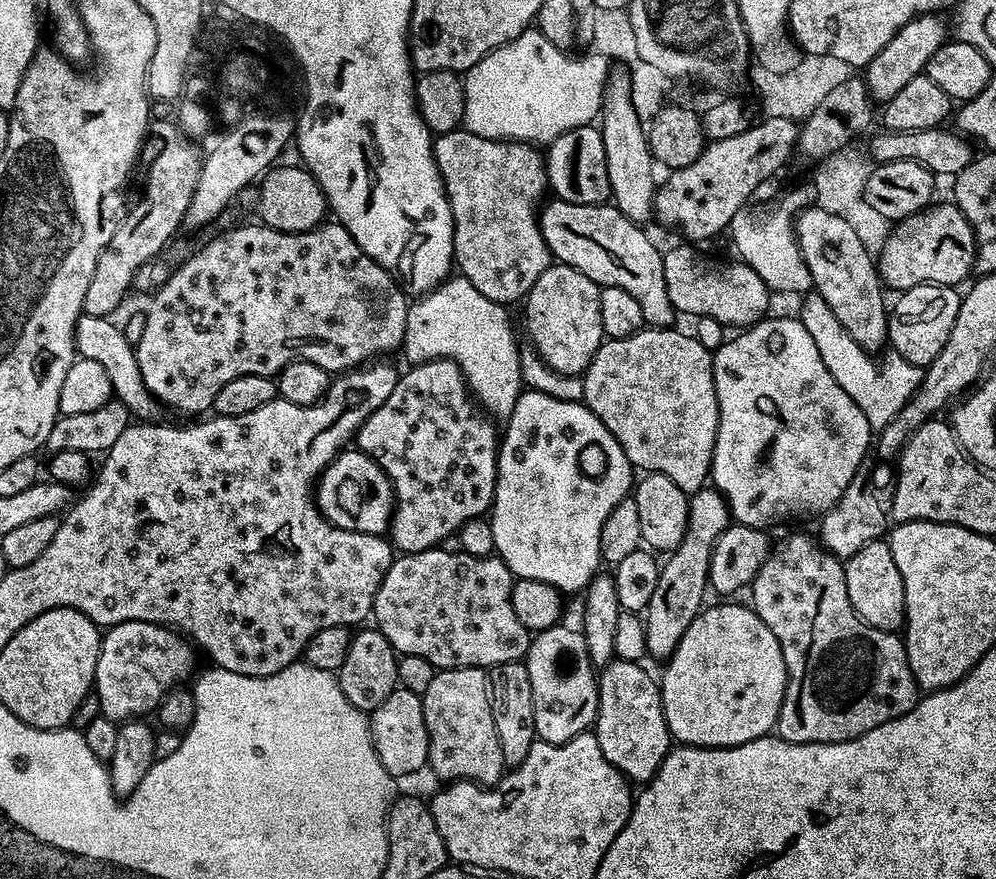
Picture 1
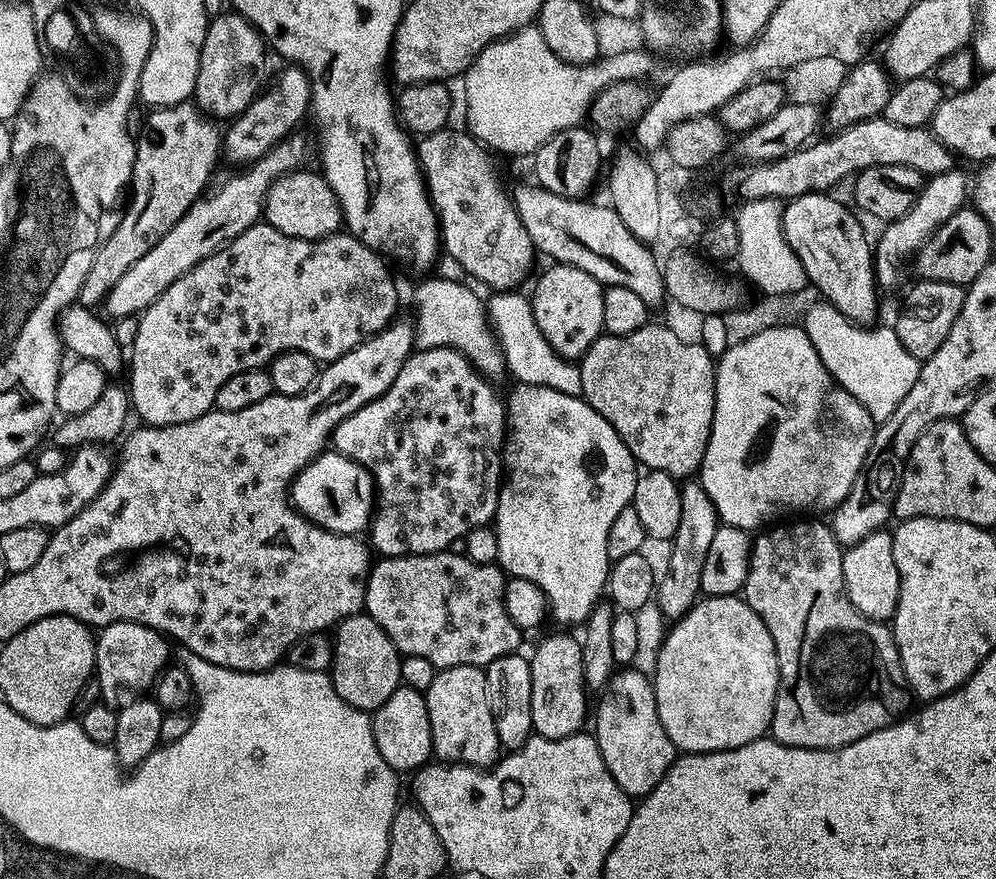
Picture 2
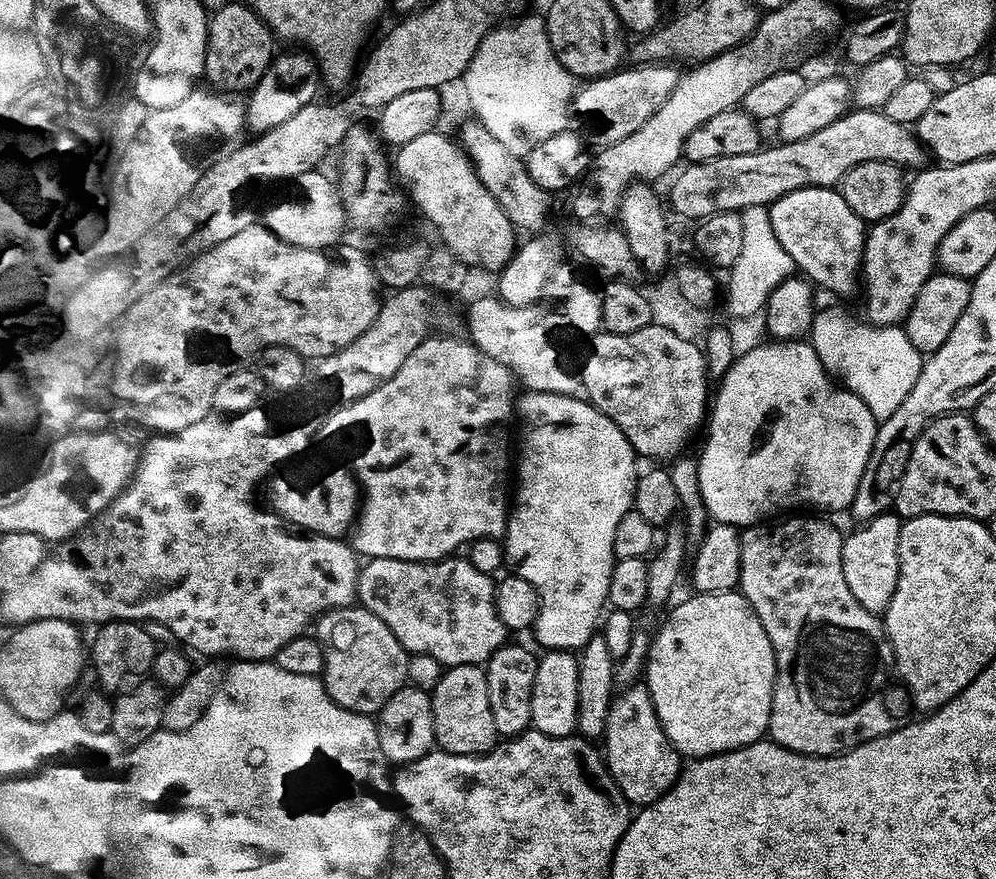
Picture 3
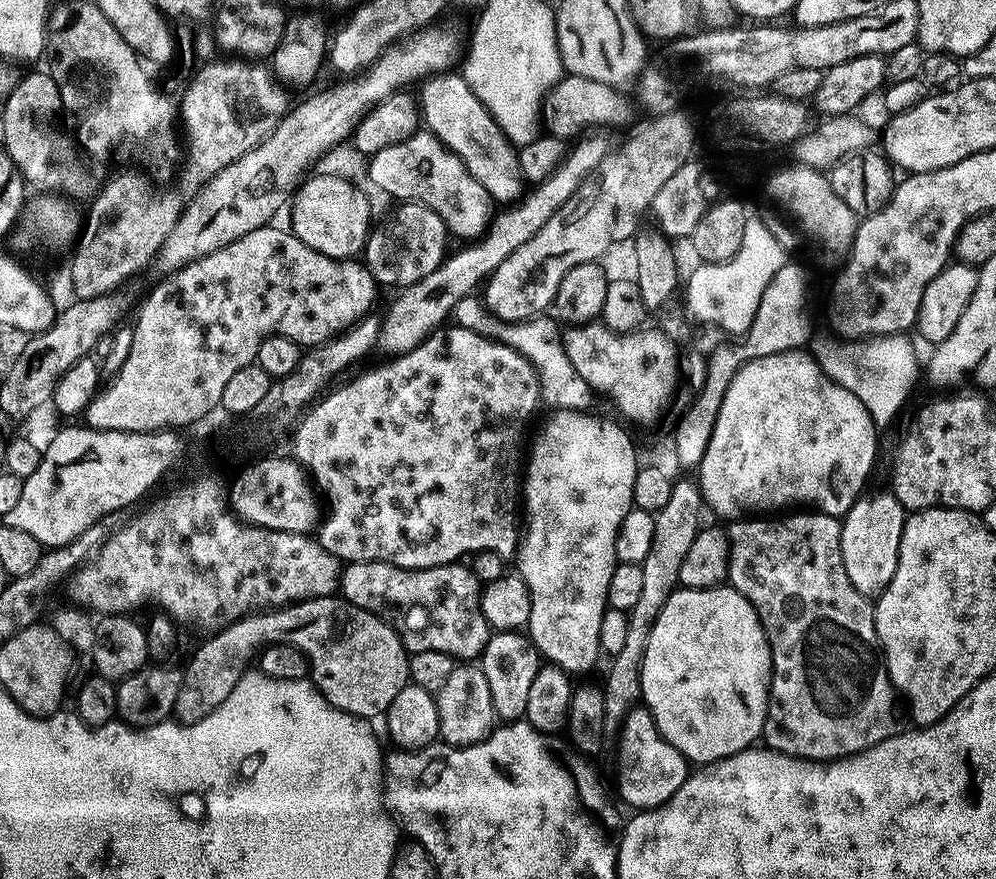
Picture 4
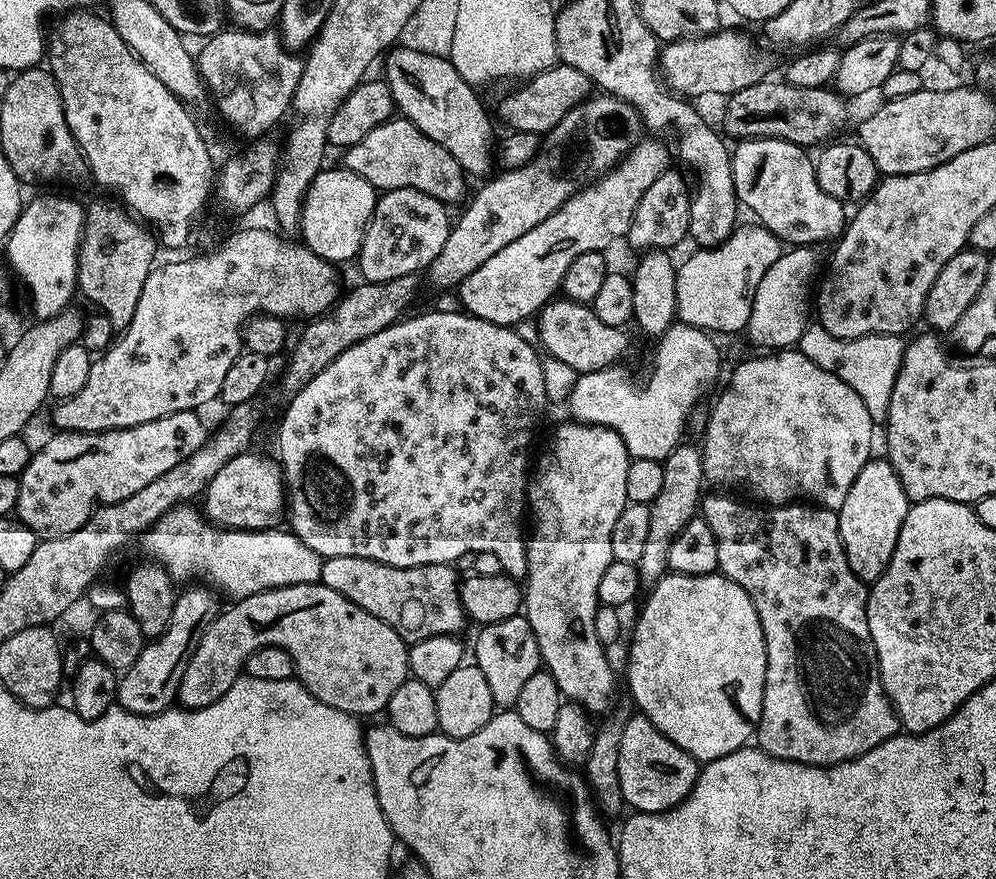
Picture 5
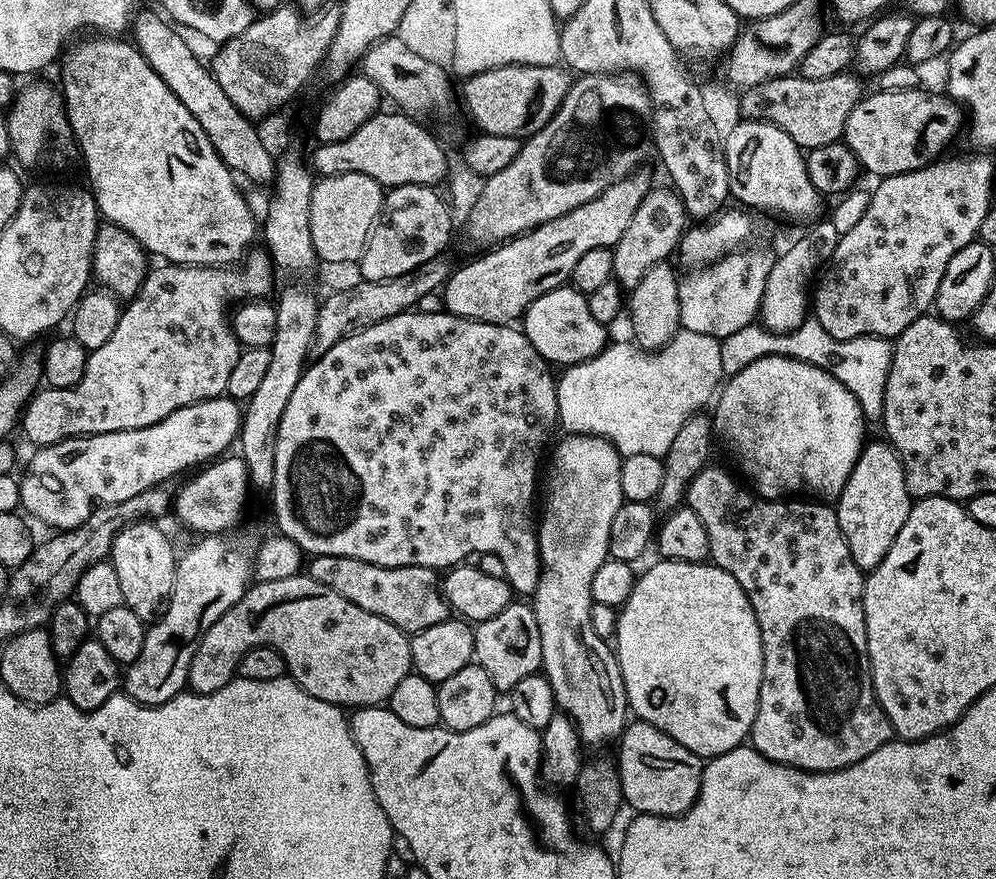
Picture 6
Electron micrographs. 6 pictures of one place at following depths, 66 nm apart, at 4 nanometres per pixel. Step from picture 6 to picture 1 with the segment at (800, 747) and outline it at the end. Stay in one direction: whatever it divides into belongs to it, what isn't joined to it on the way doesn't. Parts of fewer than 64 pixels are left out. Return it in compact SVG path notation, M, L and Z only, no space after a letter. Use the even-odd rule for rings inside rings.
M796 532L793 536L786 537L777 548L775 545L771 549L770 555L762 562L758 574L752 579L750 607L753 612L758 614L758 618L762 618L762 622L766 622L766 626L770 626L770 634L774 634L774 638L778 638L778 646L782 646L782 658L786 662L788 685L784 691L780 717L776 720L775 726L775 731L780 739L789 740L795 744L837 744L843 740L858 738L862 734L874 730L874 726L882 726L886 722L897 720L899 716L905 716L916 706L918 685L910 670L910 662L906 658L903 639L895 632L883 632L874 626L870 626L863 618L856 615L854 606L850 602L850 594L846 594L846 574L841 557L832 556L813 537L812 540L810 537Z

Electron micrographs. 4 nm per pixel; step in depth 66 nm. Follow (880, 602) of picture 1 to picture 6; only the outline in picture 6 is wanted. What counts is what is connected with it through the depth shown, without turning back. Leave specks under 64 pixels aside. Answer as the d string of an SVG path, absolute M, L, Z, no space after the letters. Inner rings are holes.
M887 442L865 443L839 500L834 504L838 526L846 538L846 546L850 546L850 558L854 558L861 570L876 568L882 558L886 558L912 506L904 481L904 467L896 449Z

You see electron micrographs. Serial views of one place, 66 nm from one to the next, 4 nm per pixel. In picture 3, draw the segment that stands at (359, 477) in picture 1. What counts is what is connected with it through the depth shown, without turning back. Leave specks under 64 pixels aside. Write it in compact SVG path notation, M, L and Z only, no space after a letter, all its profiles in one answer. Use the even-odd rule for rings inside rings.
M341 466L341 468L300 468L297 472L284 472L288 470L280 470L275 473L267 481L266 489L268 488L268 504L267 507L271 509L271 511L275 512L277 516L280 517L281 520L287 522L289 525L295 526L297 529L303 530L305 533L308 534L315 534L318 536L334 536L337 538L343 537L345 533L351 529L355 518L356 513L360 506L360 486L356 482L356 477L352 475L351 471L347 467Z

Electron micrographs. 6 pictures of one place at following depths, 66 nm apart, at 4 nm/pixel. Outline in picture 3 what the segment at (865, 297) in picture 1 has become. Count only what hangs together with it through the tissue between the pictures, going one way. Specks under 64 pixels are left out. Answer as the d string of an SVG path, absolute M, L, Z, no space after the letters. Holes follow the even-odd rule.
M803 188L790 190L767 207L770 214L770 226L774 226L774 235L782 242L782 250L790 254L793 265L800 268L805 277L813 285L821 284L828 292L837 292L840 296L848 296L857 291L861 279L860 264L864 260L864 237L866 235L865 221L861 220L854 210L850 210L850 202L836 188Z

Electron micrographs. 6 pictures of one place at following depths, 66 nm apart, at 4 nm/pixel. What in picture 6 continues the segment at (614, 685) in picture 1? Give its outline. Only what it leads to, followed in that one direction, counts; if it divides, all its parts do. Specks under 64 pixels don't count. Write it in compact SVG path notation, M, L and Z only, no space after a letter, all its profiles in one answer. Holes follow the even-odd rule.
M639 718L625 727L619 744L618 773L627 807L636 808L632 810L645 816L685 815L698 798L700 785L704 782L701 757Z

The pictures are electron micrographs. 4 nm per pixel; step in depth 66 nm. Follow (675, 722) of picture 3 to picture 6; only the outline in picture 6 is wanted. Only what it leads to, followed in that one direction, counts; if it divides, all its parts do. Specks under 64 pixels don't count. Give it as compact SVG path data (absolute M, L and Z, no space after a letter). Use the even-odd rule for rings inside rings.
M663 558L657 559L657 561L657 564L650 565L645 572L641 571L637 575L634 590L627 602L619 609L616 618L614 651L616 660L620 663L624 689L629 696L628 706L639 719L662 730L674 742L686 746L686 750L693 752L695 756L708 758L721 756L745 743L746 737L751 733L752 723L758 710L760 687L762 686L762 666L764 665L764 651L758 630L758 618L754 618L754 610L750 606L748 595L742 590L742 586L738 586L735 578L726 570L718 567L717 564L711 562L695 564L694 562L665 560Z

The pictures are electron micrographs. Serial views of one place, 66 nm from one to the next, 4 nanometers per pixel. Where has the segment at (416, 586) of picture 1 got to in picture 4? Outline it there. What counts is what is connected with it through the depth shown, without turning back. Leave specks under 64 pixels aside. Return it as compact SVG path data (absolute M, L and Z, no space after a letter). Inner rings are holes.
M353 560L343 565L339 587L343 599L386 621L398 633L409 653L438 650L457 661L472 662L483 653L490 629L480 609L481 581L472 573L471 567L464 565L463 568L462 565L457 562L433 568L399 568L381 560Z

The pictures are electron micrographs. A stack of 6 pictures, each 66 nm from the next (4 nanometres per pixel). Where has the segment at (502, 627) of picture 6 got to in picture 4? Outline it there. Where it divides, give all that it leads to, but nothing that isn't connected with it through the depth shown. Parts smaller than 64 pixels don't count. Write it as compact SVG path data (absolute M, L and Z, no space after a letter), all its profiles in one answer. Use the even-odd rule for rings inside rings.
M496 630L489 635L478 663L490 686L490 702L494 702L497 721L523 721L526 701L530 699L530 686L534 686L534 678L542 666L542 657L535 644L523 631Z

